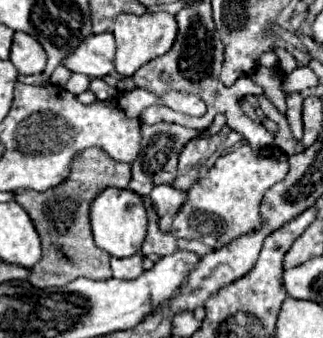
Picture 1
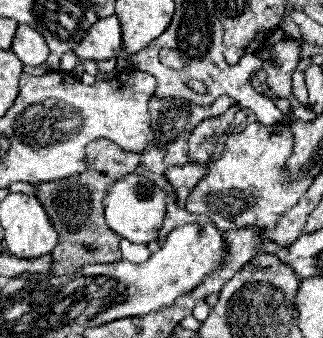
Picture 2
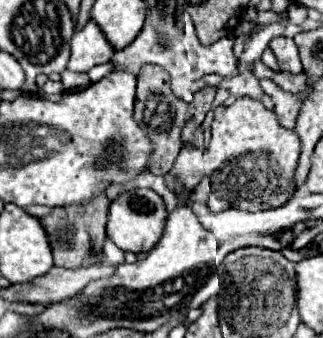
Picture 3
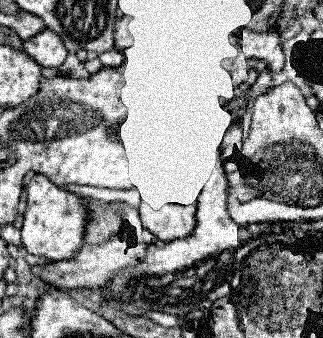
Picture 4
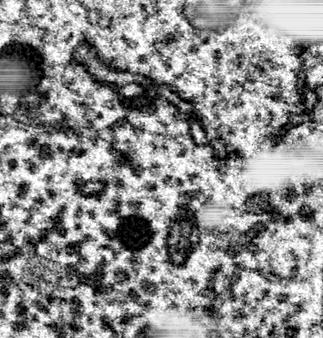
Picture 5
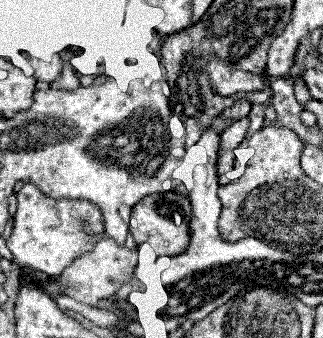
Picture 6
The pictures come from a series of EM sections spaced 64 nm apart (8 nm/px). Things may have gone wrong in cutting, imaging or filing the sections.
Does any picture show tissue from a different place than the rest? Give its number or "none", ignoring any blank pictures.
5

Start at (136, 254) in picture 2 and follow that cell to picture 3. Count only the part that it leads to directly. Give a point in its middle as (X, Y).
(113, 254)

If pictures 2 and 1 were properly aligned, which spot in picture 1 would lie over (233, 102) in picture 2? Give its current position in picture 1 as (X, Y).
(228, 124)

